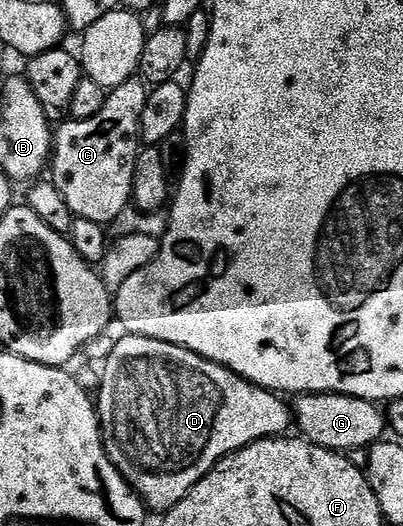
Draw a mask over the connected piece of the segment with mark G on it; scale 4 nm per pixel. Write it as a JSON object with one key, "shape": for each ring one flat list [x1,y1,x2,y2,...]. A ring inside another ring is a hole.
{"shape":[[306,392,292,401,291,416,300,435,310,444,317,444,332,452,354,454,362,448,368,450,387,432,387,416,376,403,354,396,334,392],[385,432,385,433,384,433]]}

